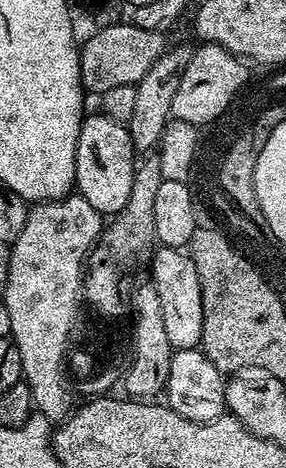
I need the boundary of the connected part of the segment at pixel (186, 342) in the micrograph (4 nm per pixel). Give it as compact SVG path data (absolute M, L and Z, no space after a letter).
M161 246L150 260L151 267L150 282L158 289L158 301L162 301L162 322L166 324L166 337L170 337L170 345L174 349L199 348L201 346L203 321L202 291L199 289L198 269L194 269L191 254L179 247Z

